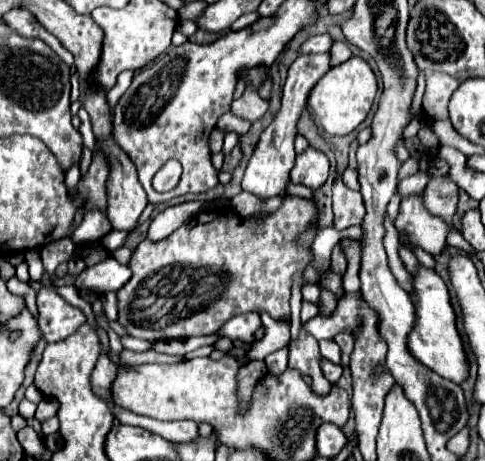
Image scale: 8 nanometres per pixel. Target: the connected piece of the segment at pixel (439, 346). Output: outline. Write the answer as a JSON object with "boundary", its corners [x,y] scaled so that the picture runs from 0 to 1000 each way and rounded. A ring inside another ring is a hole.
{"boundary":[[[864,575],[864,592],[856,605],[856,636],[864,649],[860,662],[860,696],[856,696],[856,714],[843,727],[839,753],[852,766],[856,779],[864,779],[876,796],[885,796],[889,805],[897,805],[901,813],[934,826],[934,831],[955,831],[967,818],[967,779],[955,753],[955,735],[942,718],[942,683],[930,657],[930,640],[926,627],[918,618],[918,610],[876,584],[872,575]]]}

